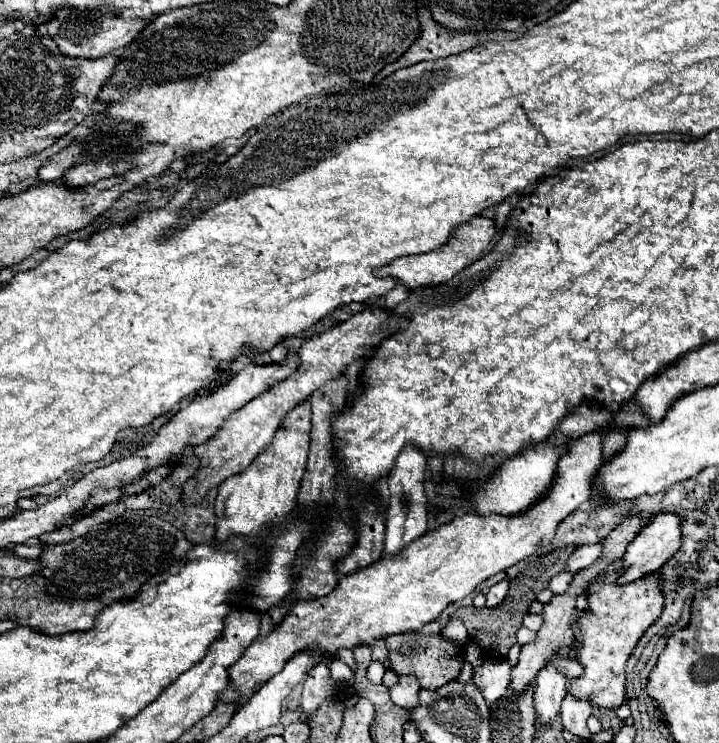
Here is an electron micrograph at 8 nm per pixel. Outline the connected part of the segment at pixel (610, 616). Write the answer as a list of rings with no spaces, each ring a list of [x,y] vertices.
[[[623,568],[617,572],[605,574],[603,578],[599,578],[595,584],[589,586],[587,600],[591,610],[585,612],[583,618],[579,620],[579,628],[583,632],[583,644],[571,648],[575,654],[575,660],[583,666],[585,674],[573,680],[569,694],[575,694],[583,700],[591,700],[593,706],[605,708],[605,710],[613,710],[615,706],[621,706],[625,702],[627,660],[633,654],[645,630],[659,620],[665,608],[659,572],[653,572],[649,576],[643,576],[627,584],[617,584],[617,578],[621,572]]]

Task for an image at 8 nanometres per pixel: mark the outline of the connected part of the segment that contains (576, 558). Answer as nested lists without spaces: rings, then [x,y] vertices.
[[[599,542],[599,544],[589,544],[589,546],[579,546],[579,548],[571,554],[571,558],[569,558],[569,562],[567,562],[567,570],[579,572],[579,570],[587,568],[589,564],[593,564],[593,562],[601,556],[601,550],[603,550],[601,542]]]

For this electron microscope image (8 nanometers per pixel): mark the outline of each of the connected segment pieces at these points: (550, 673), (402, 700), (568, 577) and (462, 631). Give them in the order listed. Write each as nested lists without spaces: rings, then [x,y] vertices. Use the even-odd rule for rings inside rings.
[[[551,662],[543,670],[539,670],[537,680],[535,680],[535,694],[533,694],[539,722],[551,722],[559,714],[561,700],[567,692],[565,682],[567,682],[565,672],[561,672]]]
[[[399,676],[399,682],[389,690],[389,694],[397,706],[413,708],[419,704],[419,700],[417,700],[419,690],[421,690],[421,686],[415,676]]]
[[[561,572],[561,574],[557,574],[555,578],[553,578],[553,582],[549,584],[549,588],[555,592],[555,594],[561,594],[561,592],[565,592],[567,588],[569,588],[569,582],[573,580],[573,574],[569,574],[569,572]]]
[[[451,618],[449,624],[441,630],[441,634],[445,636],[445,640],[453,640],[453,642],[459,642],[459,644],[467,642],[467,628],[459,618]]]

